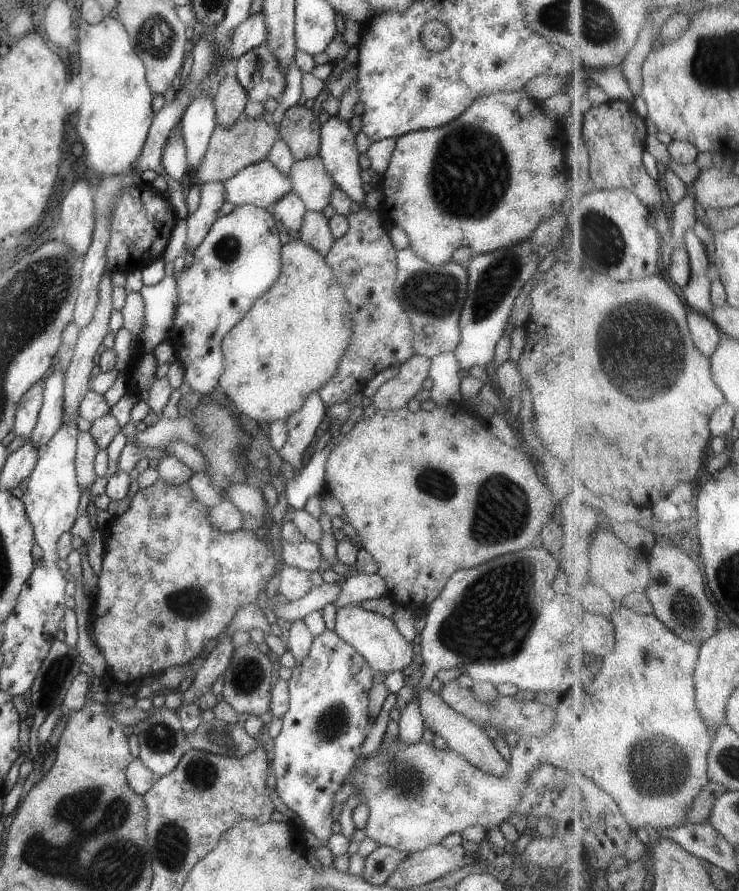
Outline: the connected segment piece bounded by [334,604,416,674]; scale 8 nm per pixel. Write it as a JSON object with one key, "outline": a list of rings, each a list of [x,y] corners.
{"outline":[[[348,604],[336,610],[334,633],[356,650],[371,670],[379,670],[385,674],[404,669],[410,664],[416,650],[415,643],[403,638],[390,618],[365,610],[359,605]]]}

